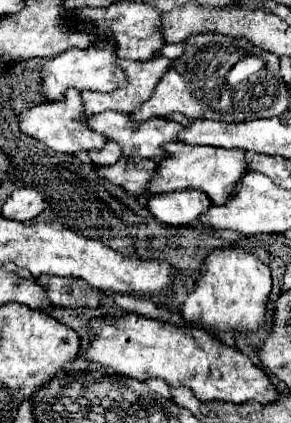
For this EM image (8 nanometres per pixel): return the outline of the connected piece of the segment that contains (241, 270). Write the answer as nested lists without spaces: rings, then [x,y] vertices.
[[[214,249],[204,259],[200,277],[180,313],[186,321],[202,321],[204,327],[210,327],[218,335],[226,331],[258,331],[266,327],[264,315],[270,289],[270,269],[254,253],[242,249]]]

